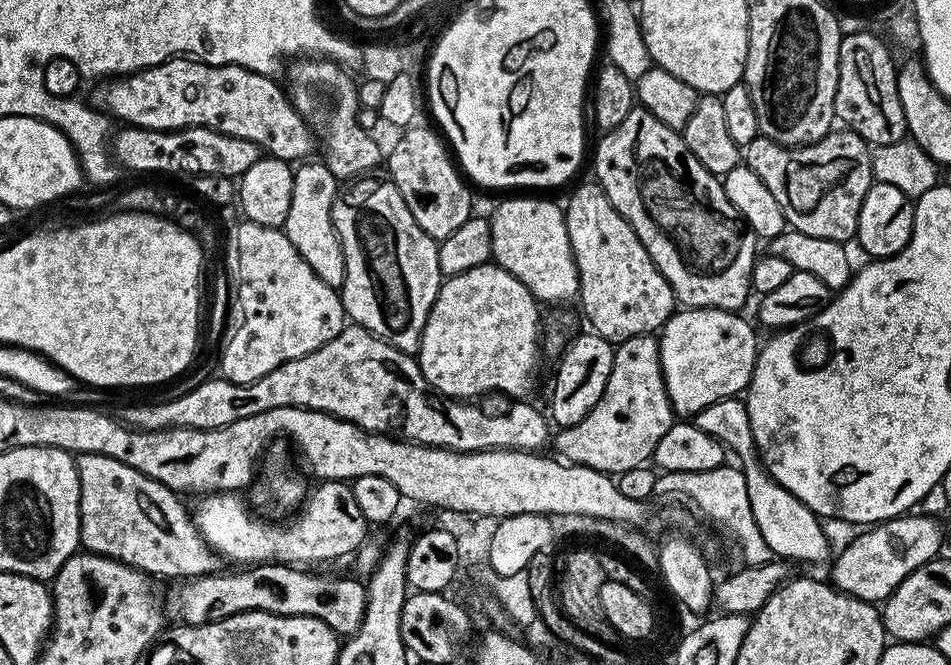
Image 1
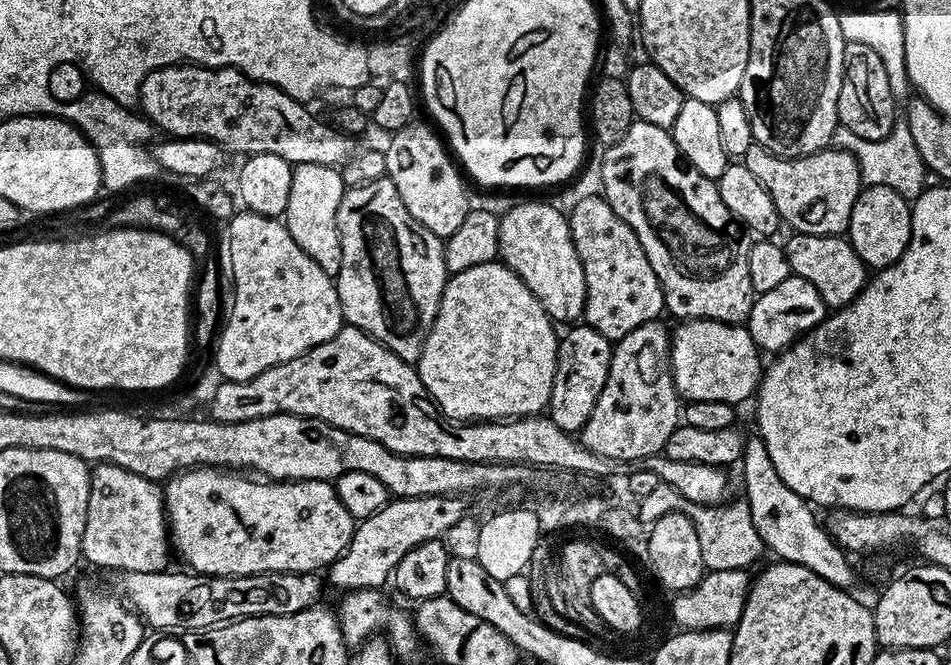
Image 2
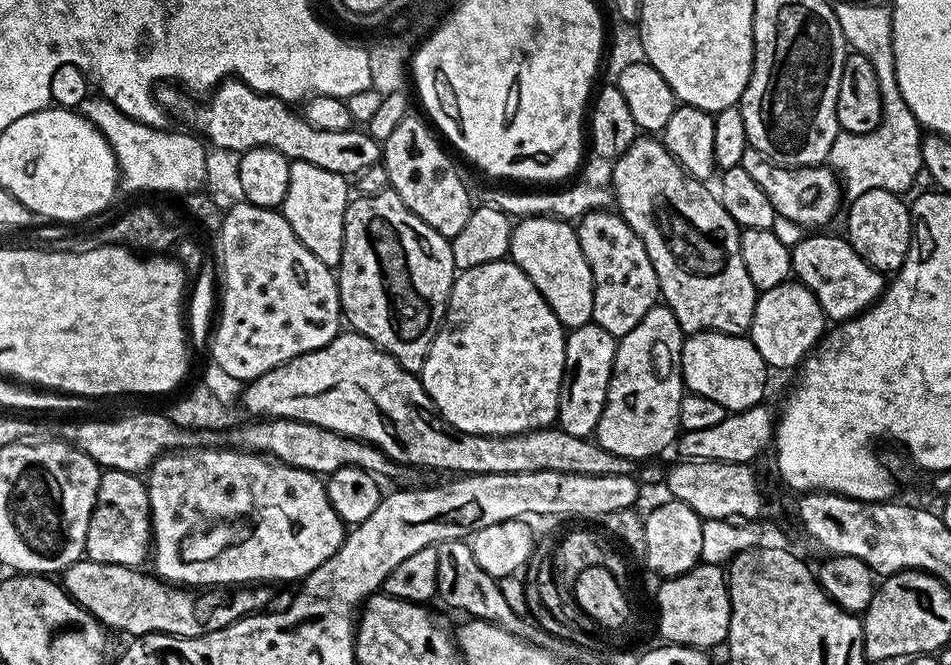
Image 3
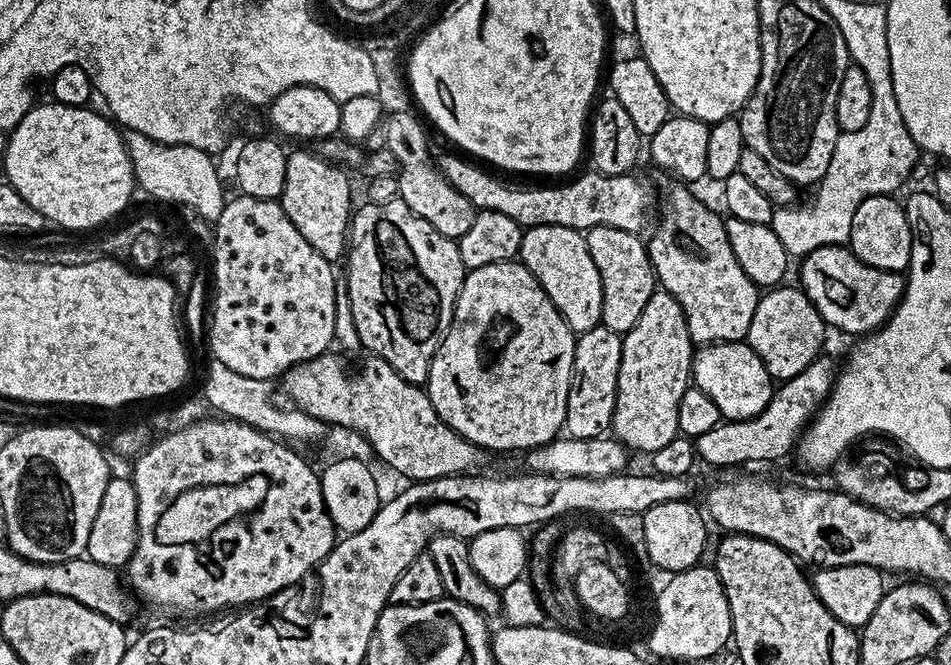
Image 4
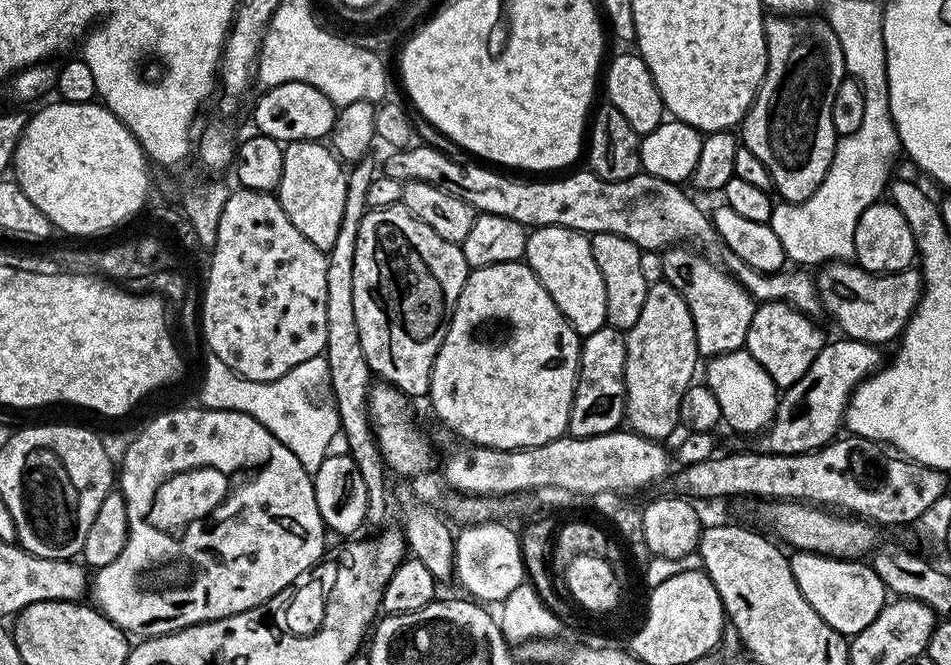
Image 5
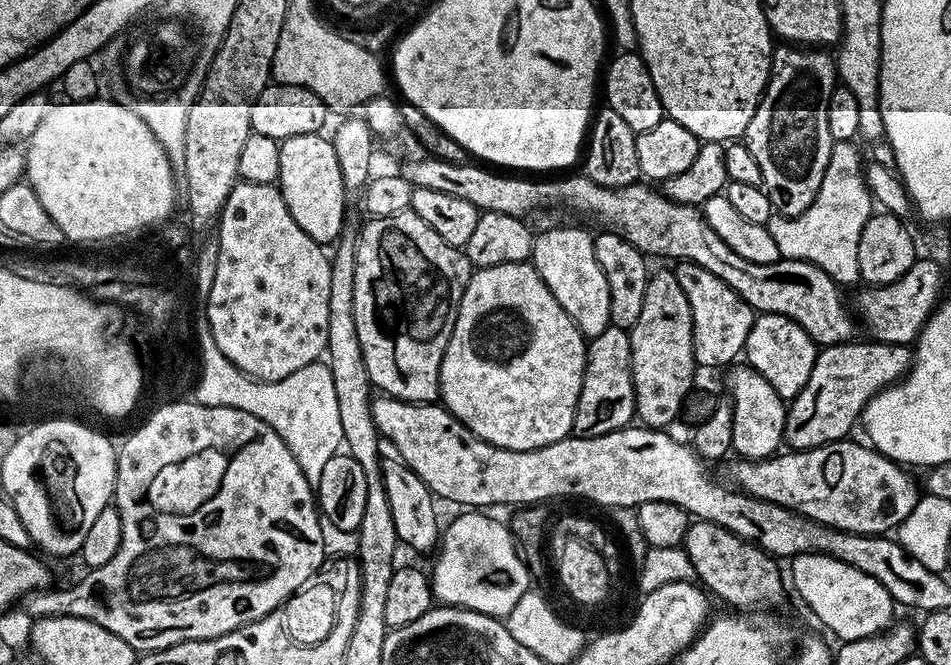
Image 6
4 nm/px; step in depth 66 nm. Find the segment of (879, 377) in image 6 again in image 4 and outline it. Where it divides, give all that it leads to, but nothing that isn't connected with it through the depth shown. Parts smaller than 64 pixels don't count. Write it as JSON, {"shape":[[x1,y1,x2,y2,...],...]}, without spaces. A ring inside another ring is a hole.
{"shape":[[825,358,812,361,802,374,783,381,773,391,770,402,762,414,749,420,724,420,715,424,706,434,695,437,695,455,713,464,716,468,732,470,735,464,764,464,767,460,780,460,787,452,791,453,803,433,806,422,811,421,814,413,824,403,832,390,838,375,837,369]]}

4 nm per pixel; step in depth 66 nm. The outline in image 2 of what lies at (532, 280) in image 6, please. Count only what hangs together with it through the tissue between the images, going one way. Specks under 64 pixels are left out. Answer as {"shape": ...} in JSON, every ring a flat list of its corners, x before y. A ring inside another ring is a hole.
{"shape":[[493,262,482,266,470,266,470,270,462,270,449,275,448,285,444,287,442,302,438,306,438,314,434,318,434,326,430,326,430,334,422,346,422,354,415,370,424,383,424,389,428,395,440,405,440,411,451,420,457,422,479,422,481,420,507,420,518,416,535,416,543,413,550,402,550,394,554,386,554,374,556,373,556,355,560,349,557,325,554,323,548,311,545,310,540,299,514,274,503,262]]}

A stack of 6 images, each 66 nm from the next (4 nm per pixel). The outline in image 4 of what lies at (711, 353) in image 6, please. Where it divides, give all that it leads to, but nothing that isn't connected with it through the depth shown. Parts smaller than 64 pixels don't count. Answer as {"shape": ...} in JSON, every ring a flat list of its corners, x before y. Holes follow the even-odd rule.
{"shape":[[676,186,680,188,672,188,664,196,664,213,660,216,660,228,653,227,651,229,652,237,647,237,646,247,648,256,652,259,652,271,656,274,659,287,663,291,668,292,676,301,678,306,682,306,684,317,688,323,688,333,692,339,693,345,703,346,705,344,721,344,722,342,734,342,735,340,743,341,747,337,750,330,750,318,754,318,754,310,758,306,761,293,758,291,758,286,750,277,742,270,742,266,738,266,738,258,734,258,734,250,730,250,730,238,726,234,726,226,724,225,725,217,719,216,716,212,711,212,694,193,691,192,691,187]]}

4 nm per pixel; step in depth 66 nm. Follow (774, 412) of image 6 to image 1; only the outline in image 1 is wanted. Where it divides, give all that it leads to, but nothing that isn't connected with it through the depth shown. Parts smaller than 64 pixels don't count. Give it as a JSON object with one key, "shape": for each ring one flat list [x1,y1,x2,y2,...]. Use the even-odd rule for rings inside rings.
{"shape":[[684,308,673,312,660,329,660,365,672,410,677,417,695,417,706,406,731,396,739,397,747,389,756,365,758,339,755,330,740,315,739,311,727,312,717,308]]}

